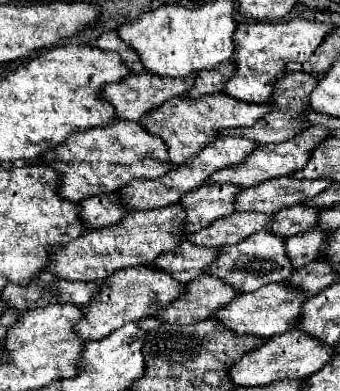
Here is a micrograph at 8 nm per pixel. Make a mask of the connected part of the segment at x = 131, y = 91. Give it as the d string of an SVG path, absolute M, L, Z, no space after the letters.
M130 73L118 83L104 85L106 89L100 91L100 97L112 103L118 119L140 121L146 111L154 109L156 105L162 105L170 97L186 93L194 77L196 73L192 73L190 81L186 81L174 77L154 77L152 73Z

